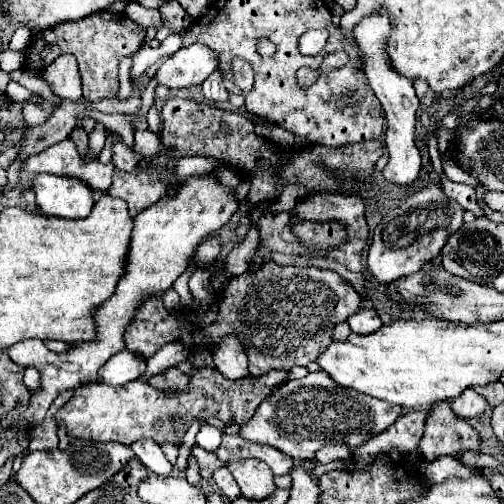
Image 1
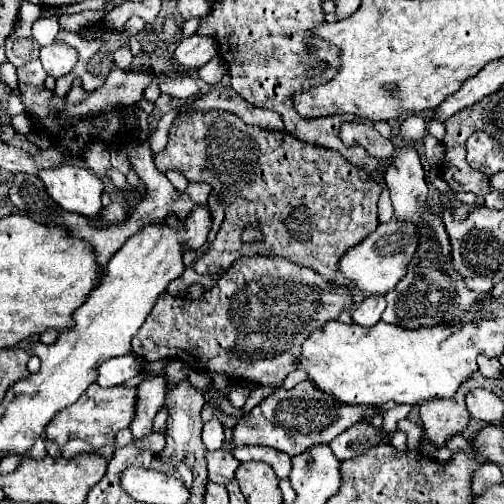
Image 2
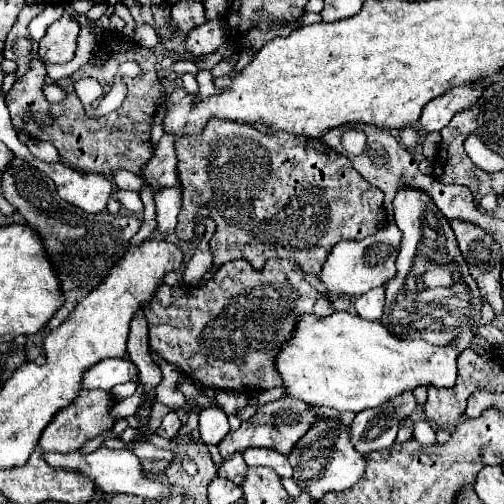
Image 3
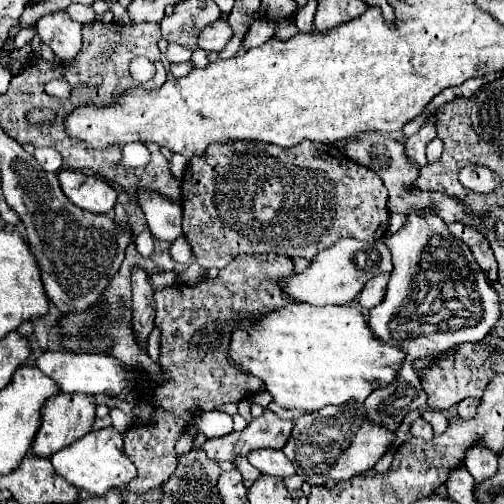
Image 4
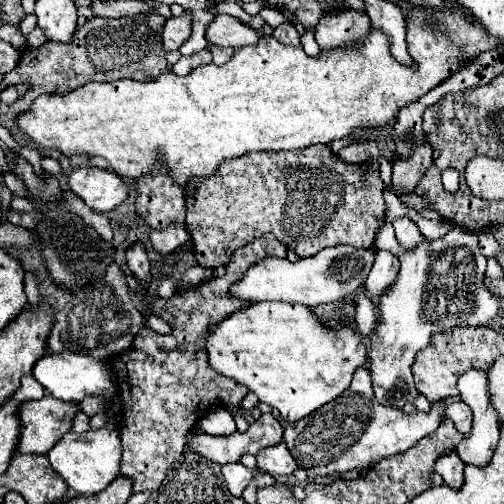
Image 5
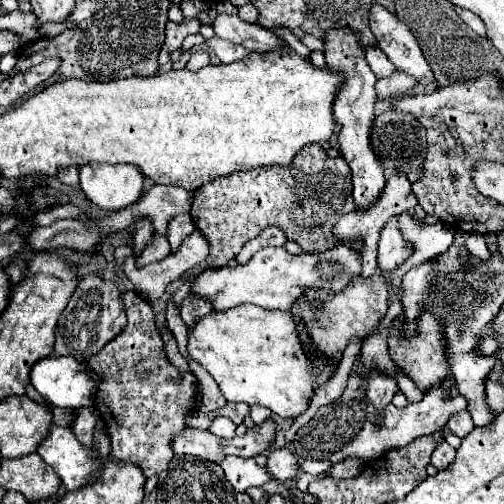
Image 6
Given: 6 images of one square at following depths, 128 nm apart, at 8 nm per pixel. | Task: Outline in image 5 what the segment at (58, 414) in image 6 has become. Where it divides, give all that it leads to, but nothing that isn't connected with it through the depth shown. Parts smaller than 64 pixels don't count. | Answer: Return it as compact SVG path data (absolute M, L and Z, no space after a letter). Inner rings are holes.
M79 411L72 421L71 431L80 434L88 430L89 430L89 417L84 412Z

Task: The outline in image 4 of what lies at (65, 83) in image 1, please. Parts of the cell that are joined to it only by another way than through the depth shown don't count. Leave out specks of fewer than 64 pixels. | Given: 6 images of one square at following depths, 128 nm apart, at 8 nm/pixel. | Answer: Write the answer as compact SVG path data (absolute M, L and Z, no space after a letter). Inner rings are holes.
M54 10L40 16L36 30L42 42L46 42L62 60L76 56L82 48L82 24L74 22L66 10Z

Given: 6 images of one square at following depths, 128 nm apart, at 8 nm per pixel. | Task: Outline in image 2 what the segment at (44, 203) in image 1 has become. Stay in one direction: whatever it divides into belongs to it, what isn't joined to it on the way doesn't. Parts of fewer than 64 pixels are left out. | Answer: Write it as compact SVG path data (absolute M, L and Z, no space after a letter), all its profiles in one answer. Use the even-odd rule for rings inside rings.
M62 164L56 168L44 168L38 176L44 180L52 200L64 210L86 216L96 216L102 210L100 196L104 192L104 182L92 170Z

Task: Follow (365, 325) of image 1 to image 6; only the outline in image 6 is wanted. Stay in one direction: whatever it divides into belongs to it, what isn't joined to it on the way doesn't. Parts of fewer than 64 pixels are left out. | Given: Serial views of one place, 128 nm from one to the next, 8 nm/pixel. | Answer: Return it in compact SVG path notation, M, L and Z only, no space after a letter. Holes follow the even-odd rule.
M392 216L382 228L382 238L378 248L378 266L384 270L392 270L404 264L412 252L414 252L412 244L404 238L400 230L400 216Z

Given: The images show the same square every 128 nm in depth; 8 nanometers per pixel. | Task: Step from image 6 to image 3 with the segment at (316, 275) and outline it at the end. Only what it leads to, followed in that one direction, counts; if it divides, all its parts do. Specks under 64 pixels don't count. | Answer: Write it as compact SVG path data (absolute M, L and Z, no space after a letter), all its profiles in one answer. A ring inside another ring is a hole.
M390 220L388 228L382 228L374 236L368 236L366 240L338 242L328 254L320 270L320 282L326 286L324 296L328 300L334 300L338 296L362 296L364 292L376 286L384 286L396 274L394 260L396 260L398 246L400 246L400 230L396 228L394 220Z

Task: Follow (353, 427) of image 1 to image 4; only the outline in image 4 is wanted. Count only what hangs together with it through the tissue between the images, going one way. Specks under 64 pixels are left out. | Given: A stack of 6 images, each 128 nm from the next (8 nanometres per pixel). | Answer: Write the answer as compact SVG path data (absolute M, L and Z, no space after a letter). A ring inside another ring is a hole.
M264 410L264 414L260 418L254 418L242 432L230 432L228 436L222 438L208 438L202 446L202 450L206 452L206 456L214 462L234 462L236 456L246 456L252 450L258 448L276 448L280 450L284 446L284 440L288 440L288 432L292 432L292 422L290 420L280 420L272 410Z

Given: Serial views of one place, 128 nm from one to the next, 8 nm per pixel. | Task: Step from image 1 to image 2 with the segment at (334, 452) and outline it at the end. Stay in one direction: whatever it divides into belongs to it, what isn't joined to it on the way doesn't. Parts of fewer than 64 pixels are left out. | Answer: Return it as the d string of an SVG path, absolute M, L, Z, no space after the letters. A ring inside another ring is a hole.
M360 420L358 424L350 426L340 436L336 436L330 444L336 456L340 456L340 460L346 460L346 458L368 452L368 448L374 448L376 444L390 442L390 438L392 434L374 426L372 420Z

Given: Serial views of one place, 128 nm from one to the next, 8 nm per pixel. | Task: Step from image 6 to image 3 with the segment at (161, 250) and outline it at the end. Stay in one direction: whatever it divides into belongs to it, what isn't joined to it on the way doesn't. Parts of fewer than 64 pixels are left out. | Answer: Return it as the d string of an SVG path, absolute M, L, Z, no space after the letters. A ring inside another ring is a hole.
M120 170L116 172L114 176L114 182L120 190L134 190L134 192L140 192L144 188L144 178L142 176L136 176L128 170ZM180 186L154 190L152 198L154 198L154 204L156 204L156 224L158 224L156 230L162 236L174 234L176 224L178 224L178 212L182 208Z

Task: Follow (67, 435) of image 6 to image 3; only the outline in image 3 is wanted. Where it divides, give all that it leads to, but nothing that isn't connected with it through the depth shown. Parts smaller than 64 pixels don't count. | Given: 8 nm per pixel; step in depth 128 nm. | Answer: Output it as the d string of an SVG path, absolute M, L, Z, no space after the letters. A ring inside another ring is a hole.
M100 446L100 448L96 448L94 452L88 452L88 454L84 454L82 450L76 450L76 452L70 452L70 454L44 454L44 460L48 464L52 464L52 468L62 468L62 470L84 474L86 478L90 478L94 482L96 488L102 490L102 494L120 494L122 492L122 494L138 494L144 500L156 500L156 498L168 496L172 492L170 486L162 484L160 480L146 478L138 456L132 454L128 448L114 450L114 448Z

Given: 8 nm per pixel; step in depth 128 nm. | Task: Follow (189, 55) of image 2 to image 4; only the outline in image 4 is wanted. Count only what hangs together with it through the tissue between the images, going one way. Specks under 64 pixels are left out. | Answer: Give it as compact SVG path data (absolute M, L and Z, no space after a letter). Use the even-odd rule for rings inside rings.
M226 18L212 22L208 28L204 28L204 32L200 32L198 38L198 46L208 50L208 52L220 52L232 38L232 28L228 24Z

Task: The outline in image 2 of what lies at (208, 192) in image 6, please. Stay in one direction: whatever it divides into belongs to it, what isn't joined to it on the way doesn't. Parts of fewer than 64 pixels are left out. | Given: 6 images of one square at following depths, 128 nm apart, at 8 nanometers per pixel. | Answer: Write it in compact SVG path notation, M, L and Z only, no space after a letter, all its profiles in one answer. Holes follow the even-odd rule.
M224 110L194 112L192 118L186 118L186 120L180 122L178 126L174 124L174 126L170 128L166 148L164 148L162 152L156 154L156 166L160 168L160 172L178 170L188 182L196 182L196 184L198 184L198 182L204 182L204 184L212 186L212 194L216 194L216 198L220 200L220 204L226 208L226 216L224 216L224 222L222 222L222 226L220 226L220 230L218 230L218 234L216 234L216 240L210 242L208 248L206 248L206 252L194 262L194 270L196 270L198 274L202 274L202 276L214 276L214 274L220 272L220 270L228 270L228 268L232 266L232 262L238 260L238 256L258 256L258 254L260 254L260 256L282 256L282 258L288 258L288 260L292 260L292 262L298 264L298 266L306 266L306 268L314 270L316 274L320 274L320 276L322 276L324 280L328 280L328 282L338 282L338 284L342 284L344 278L336 272L336 264L338 264L340 256L342 256L350 246L356 246L356 244L360 244L366 236L370 236L370 234L376 230L376 224L378 224L378 208L376 208L376 204L378 204L378 198L380 198L380 192L382 192L380 186L378 186L374 180L362 176L360 170L358 170L354 164L350 164L340 152L328 150L328 148L322 148L322 146L316 146L316 144L302 142L302 140L298 140L296 136L292 136L292 134L286 132L286 130L264 130L264 128L260 128L260 126L246 124L240 116L236 116L236 114L232 114L232 112L224 112ZM248 224L260 228L262 240L256 240L256 242L244 242L244 240L242 240L242 232L244 232L244 228L246 228Z

